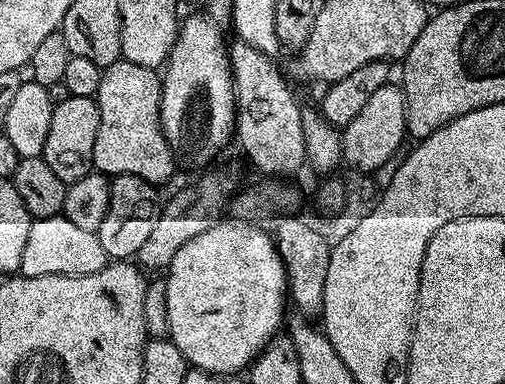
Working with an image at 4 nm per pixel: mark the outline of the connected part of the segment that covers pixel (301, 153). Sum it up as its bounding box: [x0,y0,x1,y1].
[229,39,307,178]

